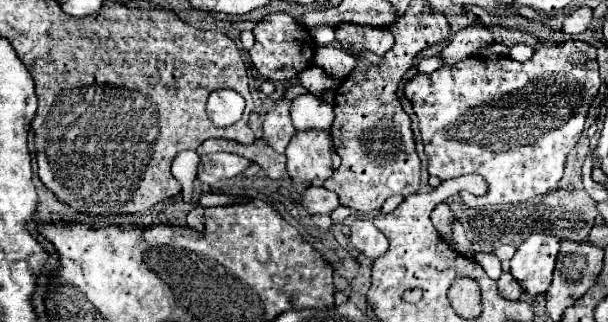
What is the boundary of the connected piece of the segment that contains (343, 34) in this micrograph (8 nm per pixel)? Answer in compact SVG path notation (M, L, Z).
M338 24L336 26L336 40L342 44L344 50L358 54L362 50L372 50L374 54L384 56L392 46L392 36L386 34L382 28L372 26L358 26L358 24Z

